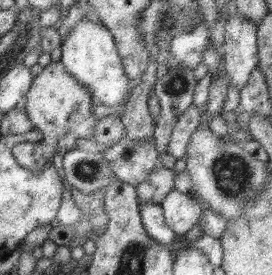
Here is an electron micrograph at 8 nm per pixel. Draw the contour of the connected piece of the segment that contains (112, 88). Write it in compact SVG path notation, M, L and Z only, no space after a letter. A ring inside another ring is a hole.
M84 17L71 29L69 35L60 45L62 55L60 62L65 69L80 81L91 92L95 105L108 105L122 109L131 95L131 80L125 73L121 56L118 54L116 43L111 32L99 21L93 23L91 19Z

